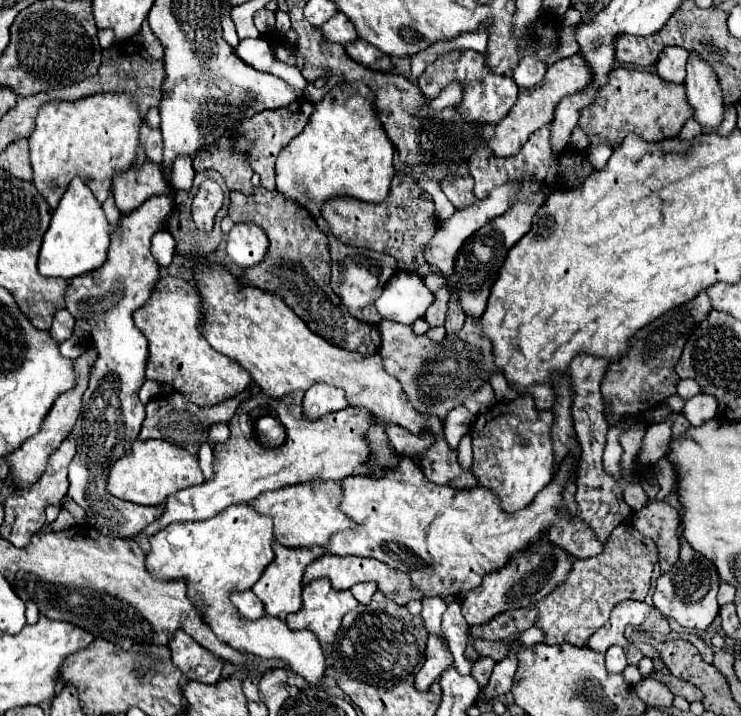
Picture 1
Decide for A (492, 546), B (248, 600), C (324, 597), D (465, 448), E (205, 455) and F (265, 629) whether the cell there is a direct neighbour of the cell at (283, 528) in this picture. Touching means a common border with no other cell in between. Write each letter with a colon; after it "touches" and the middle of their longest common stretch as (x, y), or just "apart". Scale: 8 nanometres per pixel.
A: touches (332, 534)
B: apart
C: apart
D: apart
E: apart
F: touches (267, 516)

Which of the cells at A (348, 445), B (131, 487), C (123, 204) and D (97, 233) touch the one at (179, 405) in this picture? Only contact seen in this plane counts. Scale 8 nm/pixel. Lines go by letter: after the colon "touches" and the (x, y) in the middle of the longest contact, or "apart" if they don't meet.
A: touches (236, 410)
B: touches (170, 443)
C: apart
D: apart

